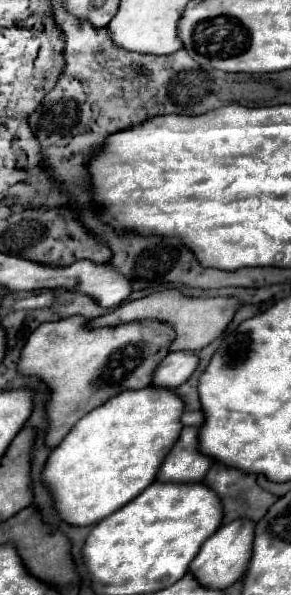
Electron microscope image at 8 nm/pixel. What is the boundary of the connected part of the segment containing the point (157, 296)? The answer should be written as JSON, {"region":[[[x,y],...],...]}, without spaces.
{"region":[[[166,289],[152,293],[148,297],[136,299],[122,303],[114,311],[96,317],[90,321],[88,329],[98,329],[98,327],[112,327],[112,325],[122,325],[122,323],[132,323],[132,321],[144,321],[144,319],[156,319],[160,323],[168,323],[176,331],[176,339],[170,345],[170,351],[200,351],[208,343],[212,343],[230,323],[234,317],[236,309],[240,307],[238,299],[232,297],[214,297],[214,299],[202,299],[202,297],[182,297],[176,289]]]}

